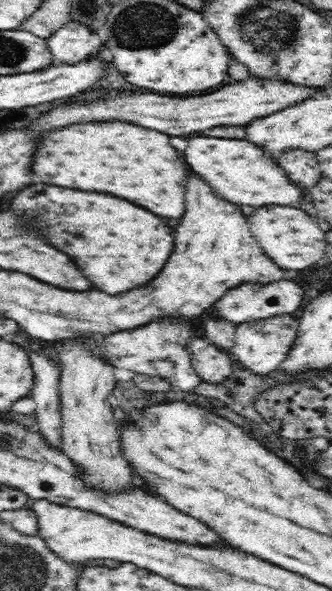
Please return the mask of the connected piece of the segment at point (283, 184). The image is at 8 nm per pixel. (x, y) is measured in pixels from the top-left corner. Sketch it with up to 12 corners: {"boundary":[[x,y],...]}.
{"boundary":[[190,136],[182,156],[230,204],[300,190],[246,140]]}

